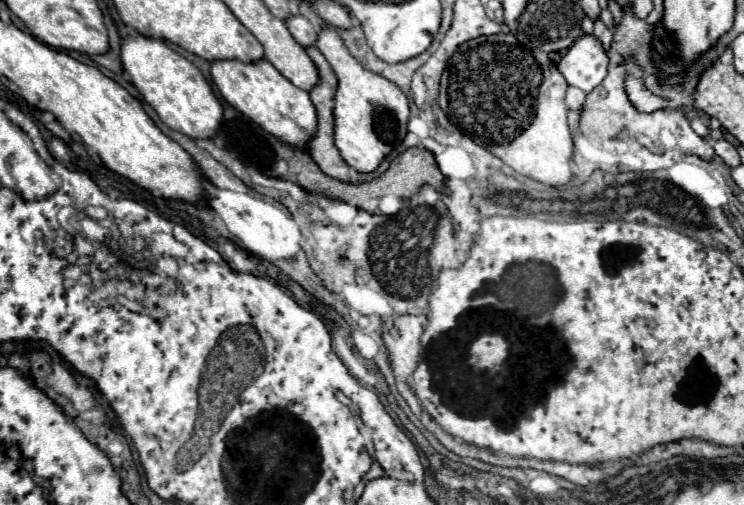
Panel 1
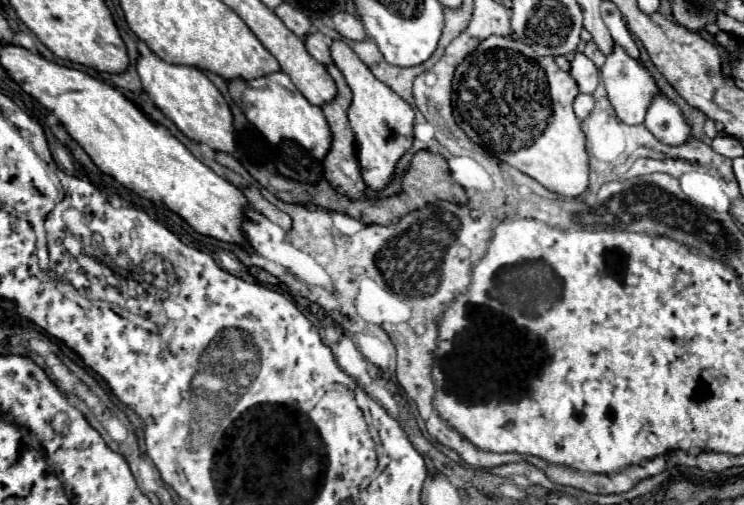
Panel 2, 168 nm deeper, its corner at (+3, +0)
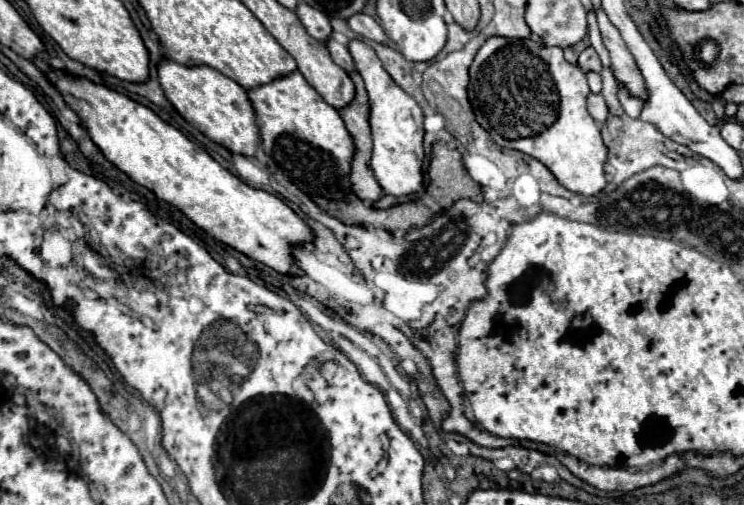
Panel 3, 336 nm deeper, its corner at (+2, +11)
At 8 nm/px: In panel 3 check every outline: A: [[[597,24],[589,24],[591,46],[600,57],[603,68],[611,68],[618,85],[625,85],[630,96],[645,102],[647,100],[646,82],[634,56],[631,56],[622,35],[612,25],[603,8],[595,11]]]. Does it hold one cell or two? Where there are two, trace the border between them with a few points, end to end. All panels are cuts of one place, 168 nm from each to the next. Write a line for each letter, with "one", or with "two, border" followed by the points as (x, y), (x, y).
A: two, border (597, 24), (597, 31), (607, 51), (611, 67)

